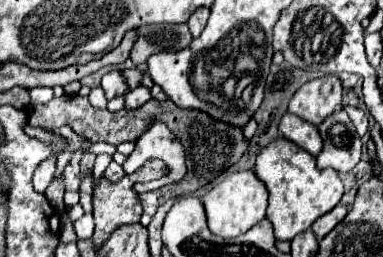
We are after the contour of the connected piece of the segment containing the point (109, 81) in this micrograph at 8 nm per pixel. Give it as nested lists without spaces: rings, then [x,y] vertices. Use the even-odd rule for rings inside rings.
[[[110,70],[108,74],[104,74],[102,78],[102,88],[104,88],[104,94],[108,100],[116,98],[116,96],[124,96],[130,88],[128,88],[128,82],[126,78],[122,76],[120,70]]]

